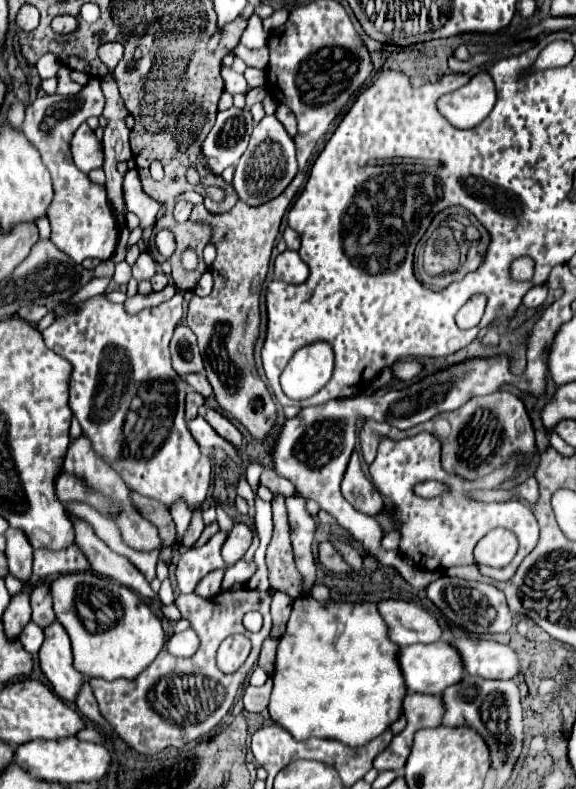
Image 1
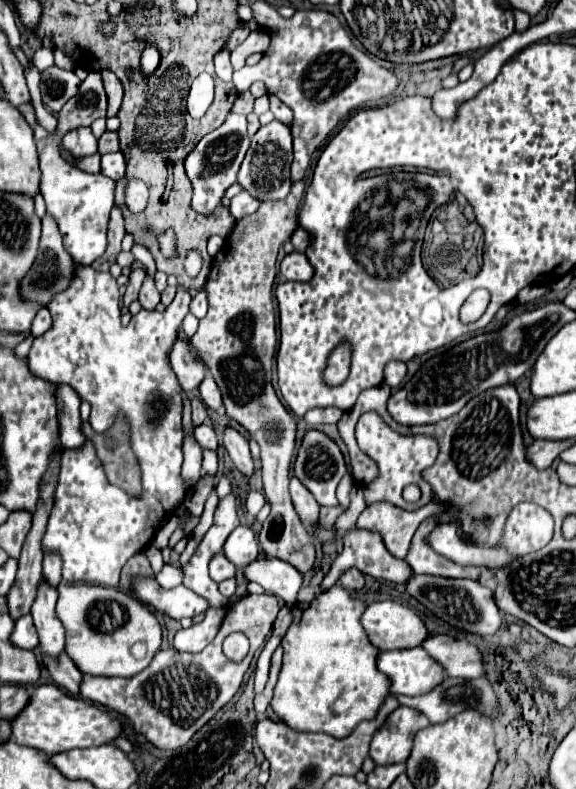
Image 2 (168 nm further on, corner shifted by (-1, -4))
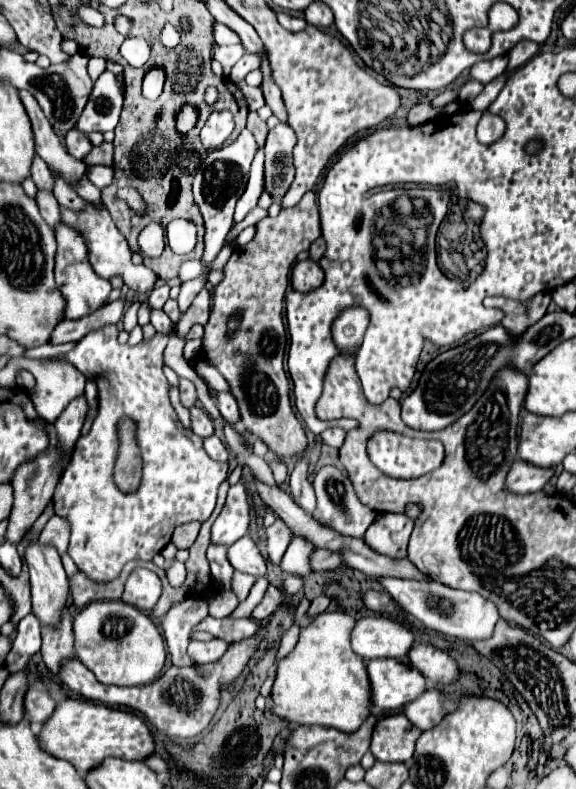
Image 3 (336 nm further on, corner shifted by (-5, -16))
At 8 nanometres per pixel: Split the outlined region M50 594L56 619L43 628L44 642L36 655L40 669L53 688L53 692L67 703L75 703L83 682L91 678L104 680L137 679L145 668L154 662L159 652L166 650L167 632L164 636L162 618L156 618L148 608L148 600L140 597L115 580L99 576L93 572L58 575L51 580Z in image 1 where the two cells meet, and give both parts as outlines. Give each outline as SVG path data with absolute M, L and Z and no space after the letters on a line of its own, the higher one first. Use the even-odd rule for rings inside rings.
M80 572L58 575L51 580L50 594L53 599L53 610L56 619L68 633L72 648L74 668L81 672L86 679L104 678L104 680L137 679L145 668L154 662L159 652L166 650L167 632L164 636L162 618L156 618L148 608L148 600L140 597L115 580L99 576L93 572Z
M58 619L53 620L43 631L44 642L36 655L36 662L53 692L67 703L75 703L87 679L74 668L70 637Z

